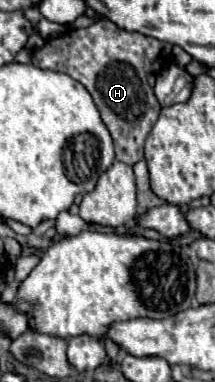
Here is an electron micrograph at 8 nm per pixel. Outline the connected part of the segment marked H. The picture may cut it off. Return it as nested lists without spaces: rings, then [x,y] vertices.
[[[102,18],[88,28],[70,30],[54,40],[48,40],[32,54],[34,66],[64,72],[90,92],[102,122],[114,140],[116,160],[128,166],[134,166],[144,158],[144,140],[160,114],[160,104],[148,84],[148,72],[160,72],[170,62],[172,44],[120,30],[108,18]]]

